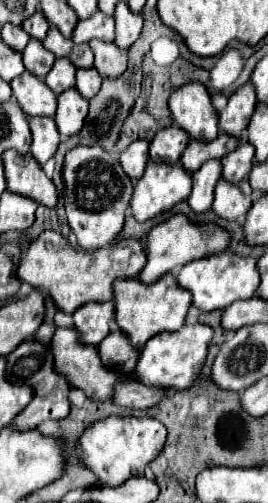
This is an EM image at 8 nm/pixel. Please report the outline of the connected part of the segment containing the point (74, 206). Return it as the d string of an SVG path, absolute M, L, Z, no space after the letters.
M75 147L65 155L63 163L65 181L65 211L71 231L77 237L77 245L85 251L93 251L109 245L121 231L125 211L133 195L133 183L123 173L117 157L101 147Z

